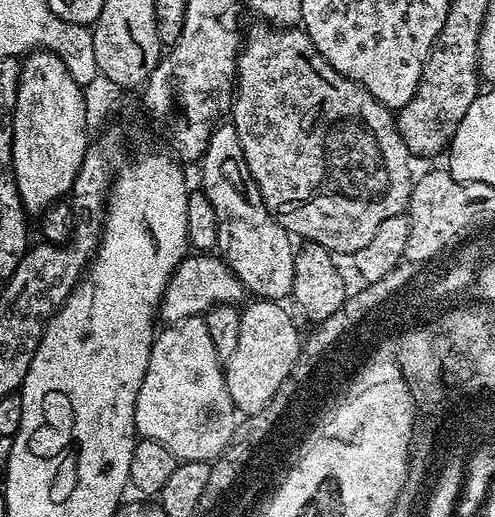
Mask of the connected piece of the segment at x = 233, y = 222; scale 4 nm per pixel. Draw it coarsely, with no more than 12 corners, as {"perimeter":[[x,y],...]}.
{"perimeter":[[237,129],[203,151],[225,262],[261,299],[293,289],[292,236],[267,211]]}

